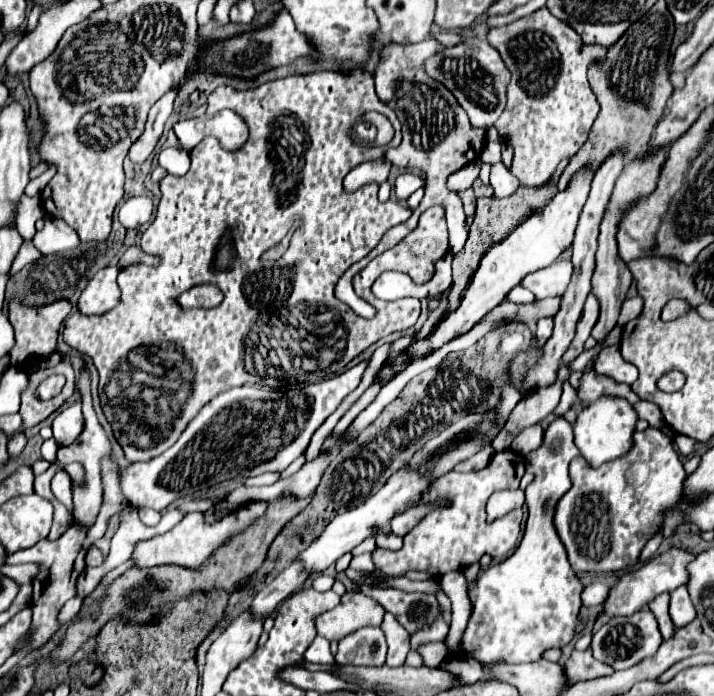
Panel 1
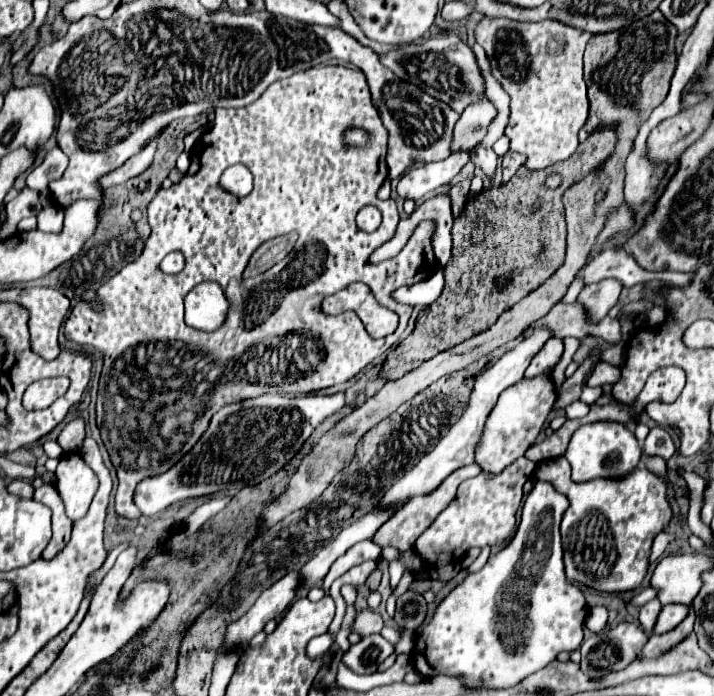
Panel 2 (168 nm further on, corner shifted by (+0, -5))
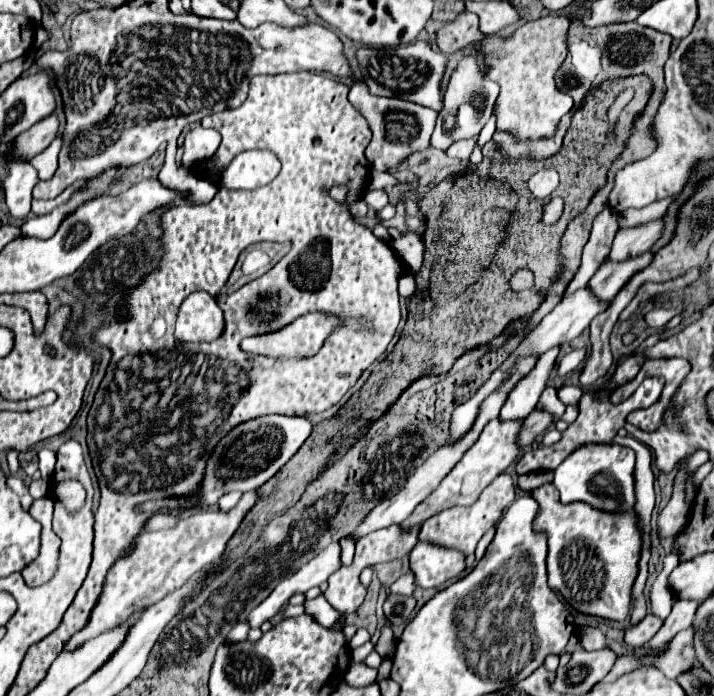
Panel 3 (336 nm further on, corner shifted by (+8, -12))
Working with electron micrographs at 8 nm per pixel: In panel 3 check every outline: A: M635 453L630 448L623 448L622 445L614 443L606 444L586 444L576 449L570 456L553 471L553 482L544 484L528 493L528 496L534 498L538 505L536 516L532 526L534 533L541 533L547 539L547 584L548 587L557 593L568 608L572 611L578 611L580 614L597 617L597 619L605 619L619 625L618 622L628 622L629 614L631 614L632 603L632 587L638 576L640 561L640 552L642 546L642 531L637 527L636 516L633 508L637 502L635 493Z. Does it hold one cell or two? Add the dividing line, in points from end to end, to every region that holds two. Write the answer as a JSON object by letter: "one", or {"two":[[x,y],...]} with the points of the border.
{"A":{"two":[[550,483],[562,503],[583,502],[610,514],[632,510]]}}

